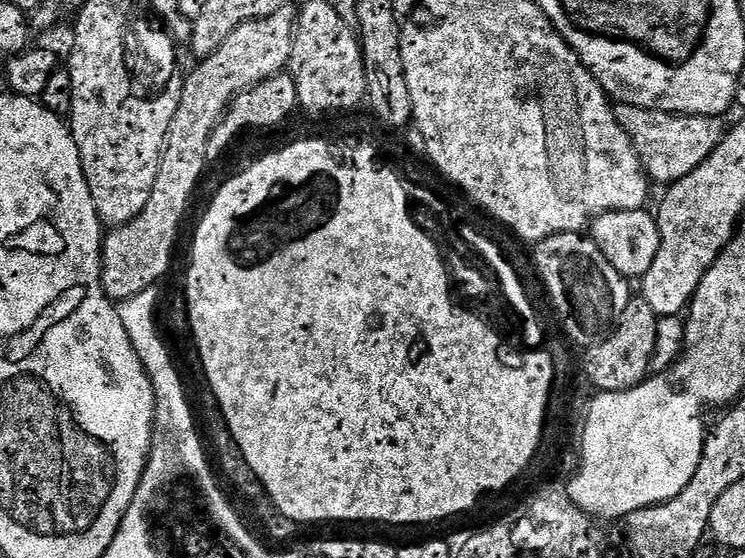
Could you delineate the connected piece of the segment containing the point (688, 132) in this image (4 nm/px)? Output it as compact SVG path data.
M633 104L615 105L616 117L636 147L644 171L653 181L671 186L686 178L719 146L726 135L725 121L718 116L681 116L679 112L659 112L653 108L639 108Z

